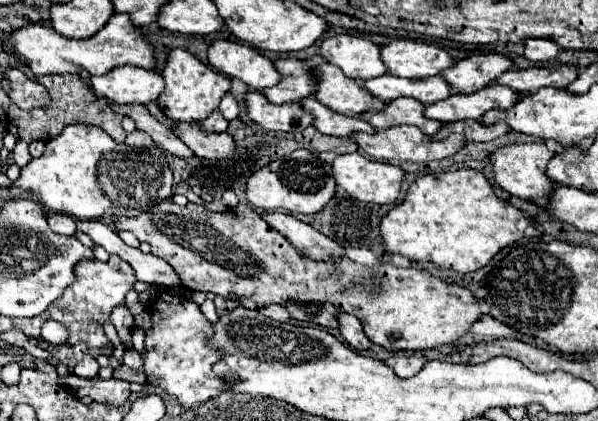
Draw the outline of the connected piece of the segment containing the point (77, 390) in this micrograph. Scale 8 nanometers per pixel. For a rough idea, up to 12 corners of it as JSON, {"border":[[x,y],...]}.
{"border":[[61,379],[75,397],[125,405],[129,383],[121,379]]}

